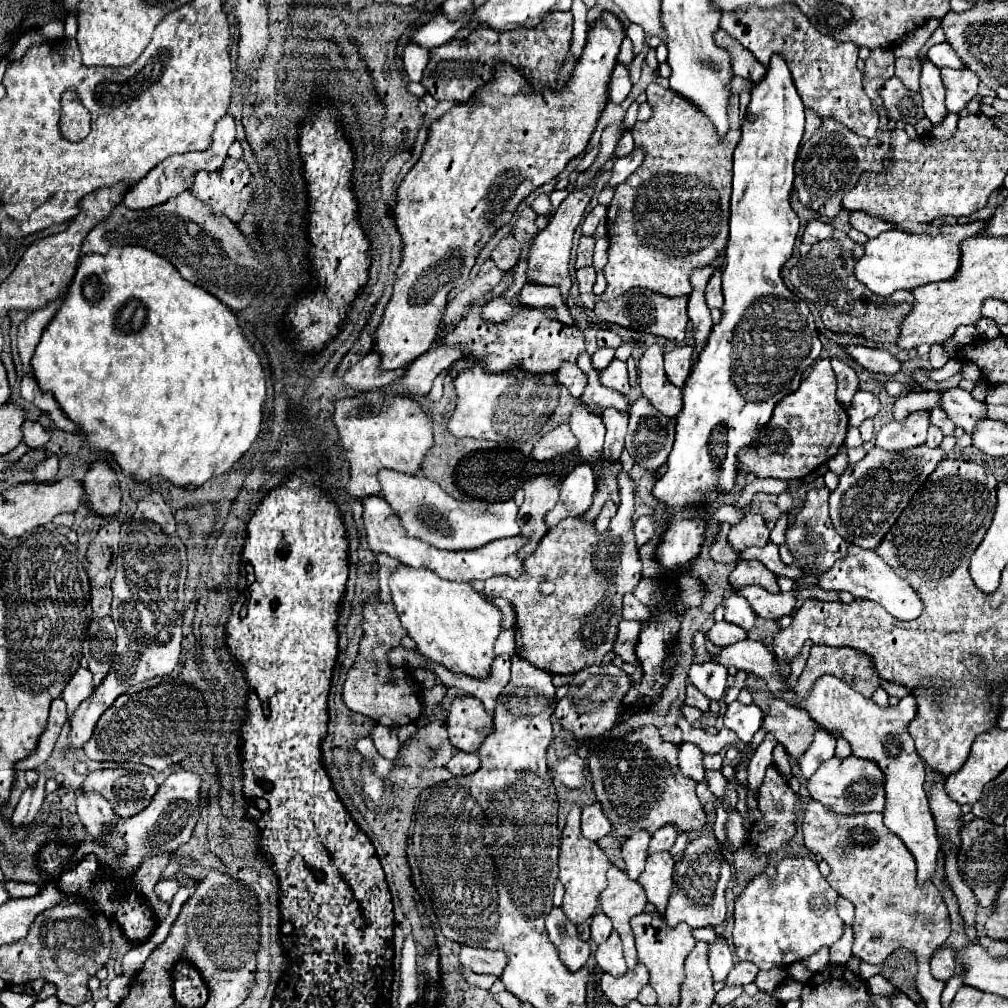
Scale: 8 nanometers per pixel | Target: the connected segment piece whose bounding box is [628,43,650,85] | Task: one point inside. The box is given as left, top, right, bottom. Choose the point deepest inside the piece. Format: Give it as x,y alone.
634,67

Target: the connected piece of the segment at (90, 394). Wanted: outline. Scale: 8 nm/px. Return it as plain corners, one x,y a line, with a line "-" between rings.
112,247
106,255
92,253
82,257
82,267
78,263
78,271
74,275
68,297
64,299
60,311
42,333
42,339
32,357
32,367
40,391
54,395
62,413
80,427
80,433
84,435
90,449
108,451
118,463
120,471
138,483
146,483
150,481
150,477
160,475
162,479
170,481
176,487
186,487
186,485
200,487
210,477
226,473
250,449
250,445
260,433
262,405
266,399
264,369
250,343
244,339
236,315
216,297
208,295
204,289
182,279
176,267
172,267
172,263
168,263
164,257
144,247

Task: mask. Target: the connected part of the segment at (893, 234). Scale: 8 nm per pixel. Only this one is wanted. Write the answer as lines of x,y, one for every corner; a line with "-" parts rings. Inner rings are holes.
986,221
966,225
928,225
926,233
904,233
900,229
884,231
876,239
864,243
864,257
856,263
856,279
874,295
890,297
896,289
916,289
934,281
948,281
960,269
960,243
972,235
980,235

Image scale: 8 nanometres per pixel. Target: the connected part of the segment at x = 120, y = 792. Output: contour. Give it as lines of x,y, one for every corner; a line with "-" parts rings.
98,769
94,773
88,773
82,789
98,791
104,799
108,799
108,803
112,803
112,809
116,811
118,817
132,817
152,801
158,785
150,773
128,771
128,769

